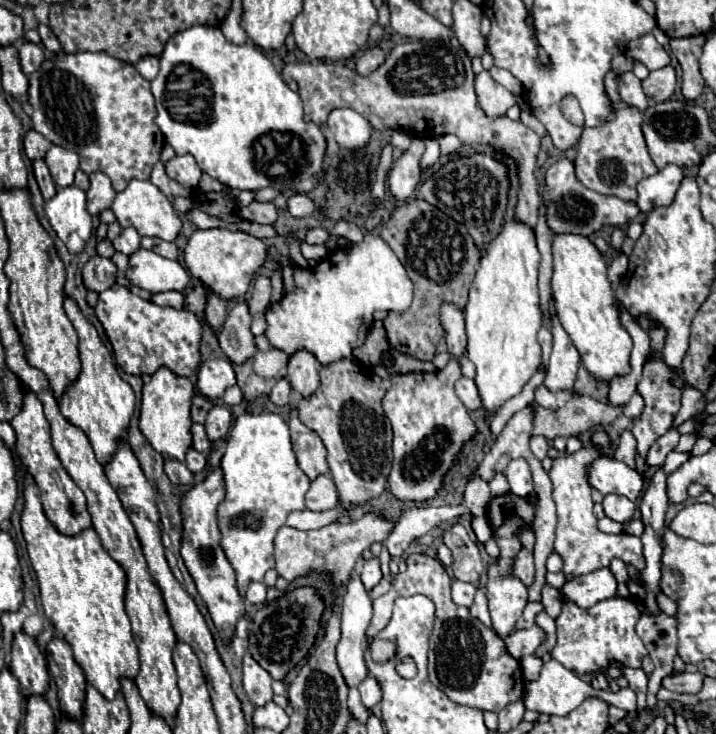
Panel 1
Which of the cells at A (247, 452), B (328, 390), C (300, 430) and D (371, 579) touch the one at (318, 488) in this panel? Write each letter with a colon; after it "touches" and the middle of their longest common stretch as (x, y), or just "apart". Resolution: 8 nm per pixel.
A: touches (305, 495)
B: touches (337, 495)
C: touches (320, 475)
D: apart

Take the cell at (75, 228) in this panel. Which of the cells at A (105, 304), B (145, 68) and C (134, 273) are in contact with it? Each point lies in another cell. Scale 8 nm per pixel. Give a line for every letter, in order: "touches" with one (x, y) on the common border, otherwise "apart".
A: apart
B: apart
C: apart

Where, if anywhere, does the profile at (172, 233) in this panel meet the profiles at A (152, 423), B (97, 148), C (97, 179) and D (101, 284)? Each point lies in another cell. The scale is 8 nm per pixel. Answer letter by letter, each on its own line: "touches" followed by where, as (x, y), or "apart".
A: apart
B: touches (129, 182)
C: touches (112, 201)
D: apart

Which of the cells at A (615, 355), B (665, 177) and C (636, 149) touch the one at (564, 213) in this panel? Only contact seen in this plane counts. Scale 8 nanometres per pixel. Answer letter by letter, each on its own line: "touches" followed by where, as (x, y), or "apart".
A: touches (573, 233)
B: touches (638, 208)
C: touches (597, 191)

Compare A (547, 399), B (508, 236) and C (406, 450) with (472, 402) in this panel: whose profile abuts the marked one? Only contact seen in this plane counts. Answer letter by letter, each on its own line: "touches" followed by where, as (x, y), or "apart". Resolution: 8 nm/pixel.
A: apart
B: touches (478, 392)
C: touches (457, 394)

